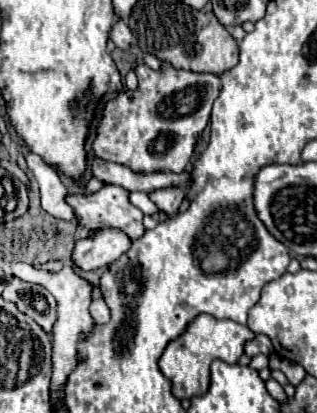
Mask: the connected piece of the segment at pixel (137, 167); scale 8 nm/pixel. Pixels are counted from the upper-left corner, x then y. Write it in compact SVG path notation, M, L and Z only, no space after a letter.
M162 63L160 71L152 71L148 65L136 67L138 91L120 91L104 107L104 117L98 125L98 135L94 139L94 151L100 159L126 165L134 173L184 173L198 135L208 125L212 103L220 93L220 79L212 73L194 73L184 69L174 69L170 63Z

